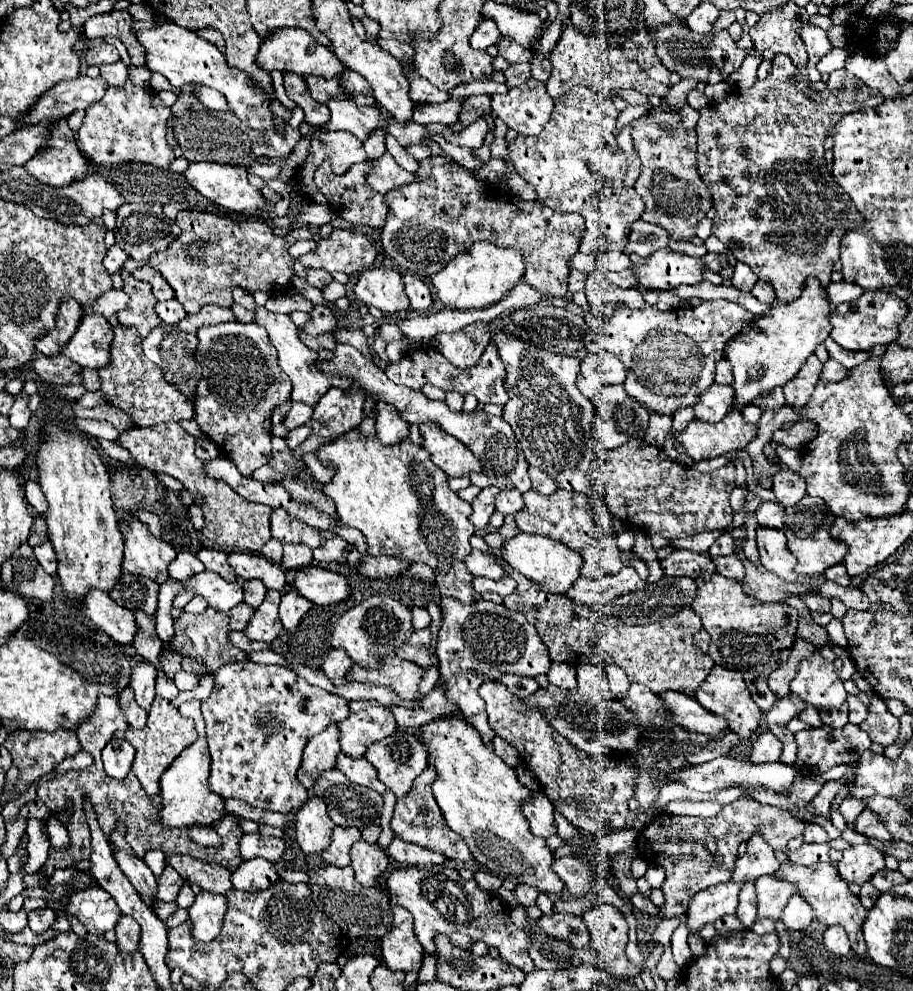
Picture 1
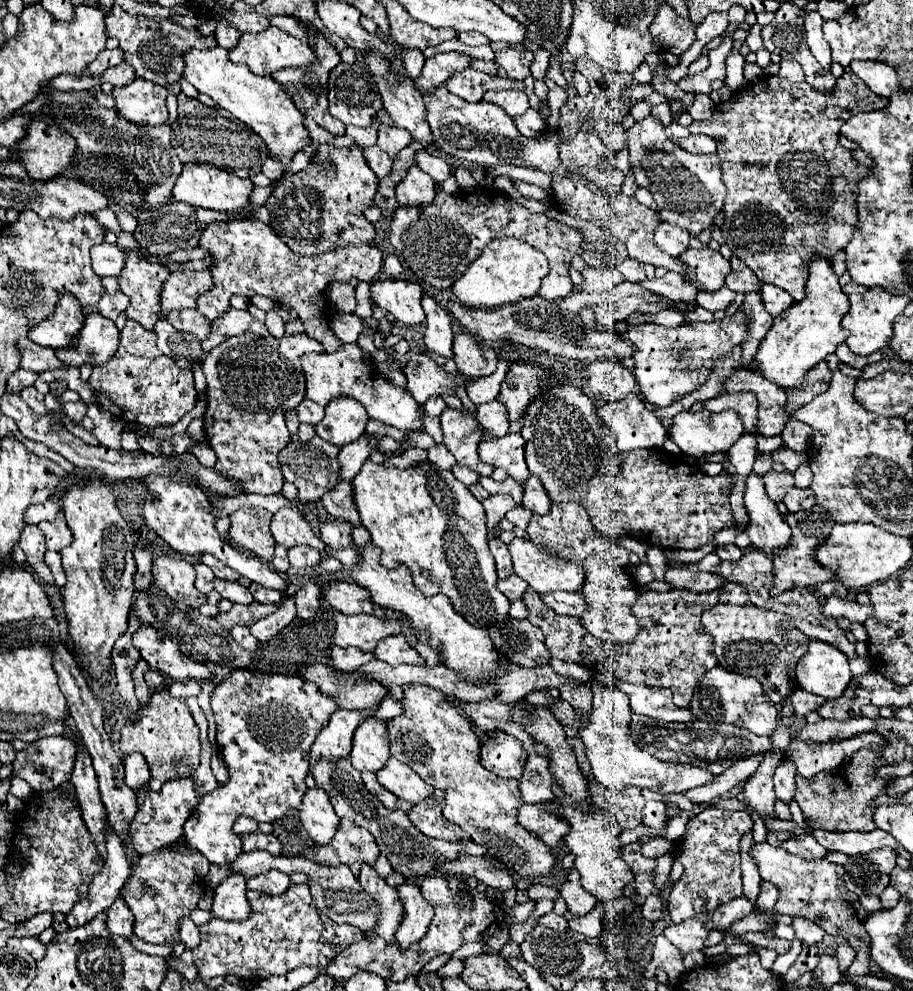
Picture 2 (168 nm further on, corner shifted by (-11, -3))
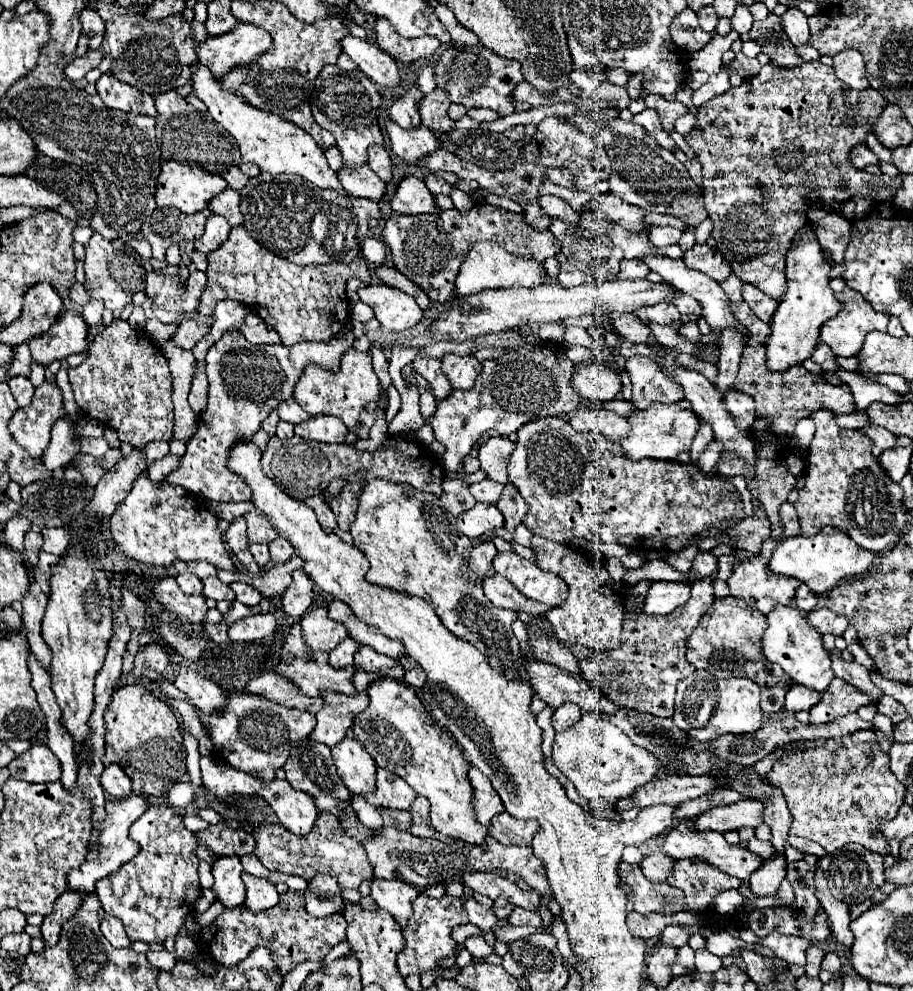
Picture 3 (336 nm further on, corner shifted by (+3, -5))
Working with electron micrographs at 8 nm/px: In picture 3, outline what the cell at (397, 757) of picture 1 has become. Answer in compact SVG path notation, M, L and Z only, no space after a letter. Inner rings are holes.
M377 768L377 782L375 790L365 794L365 800L369 800L373 806L385 806L385 808L399 808L409 810L411 802L415 800L417 792L397 774Z

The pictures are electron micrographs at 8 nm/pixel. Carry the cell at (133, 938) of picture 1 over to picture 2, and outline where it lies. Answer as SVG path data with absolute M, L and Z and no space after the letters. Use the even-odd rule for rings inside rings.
M169 846L147 856L139 856L137 864L131 868L131 880L127 880L119 892L135 916L135 934L151 944L179 942L181 938L177 934L181 920L197 908L197 902L205 892L205 876L209 866L211 862L207 862L199 852L185 856L181 852L173 852ZM145 886L149 890L145 890Z

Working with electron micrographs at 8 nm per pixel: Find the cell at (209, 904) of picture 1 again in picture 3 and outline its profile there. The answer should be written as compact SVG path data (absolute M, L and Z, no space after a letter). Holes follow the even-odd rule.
M223 856L213 864L213 892L217 902L221 902L225 908L237 908L245 900L245 886L241 882L243 866L239 862L239 856Z

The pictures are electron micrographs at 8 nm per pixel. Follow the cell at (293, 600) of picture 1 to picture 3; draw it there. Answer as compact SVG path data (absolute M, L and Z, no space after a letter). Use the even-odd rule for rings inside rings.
M297 570L297 574L293 574L291 586L285 590L281 598L283 612L291 618L301 618L303 612L311 606L311 602L313 602L313 580L303 570Z

